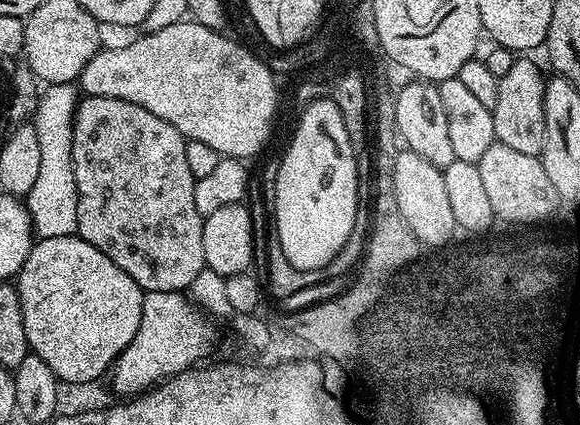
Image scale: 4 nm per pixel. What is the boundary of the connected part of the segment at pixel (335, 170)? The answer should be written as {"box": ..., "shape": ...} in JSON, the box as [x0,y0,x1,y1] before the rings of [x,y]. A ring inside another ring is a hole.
{"box":[273,98,357,271],"shape":[[[332,98],[315,99],[303,111],[297,132],[277,167],[277,180],[273,183],[273,215],[277,218],[275,232],[285,256],[295,269],[309,271],[328,268],[328,263],[336,260],[352,231],[357,210],[357,187],[351,183],[351,170],[357,166],[357,158],[339,105]]]}

